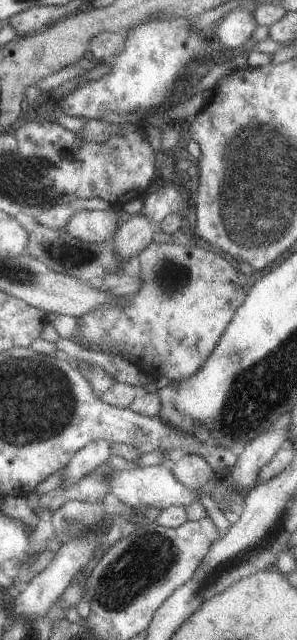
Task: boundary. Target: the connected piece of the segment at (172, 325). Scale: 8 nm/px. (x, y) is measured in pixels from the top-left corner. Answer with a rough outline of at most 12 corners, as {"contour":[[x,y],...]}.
{"contour":[[152,241],[138,291],[80,317],[176,385],[204,365],[246,293],[234,261]]}

